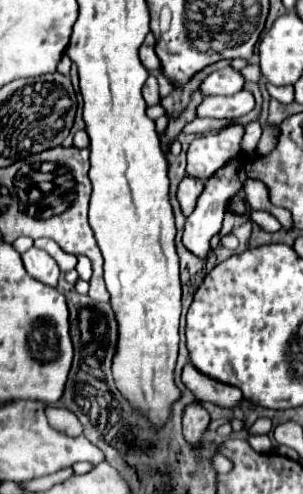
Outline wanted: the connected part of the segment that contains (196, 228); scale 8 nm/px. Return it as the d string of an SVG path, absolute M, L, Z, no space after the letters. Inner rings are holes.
M232 158L226 162L226 166L222 170L218 170L214 176L210 176L206 182L204 182L204 190L202 194L198 196L198 202L196 202L196 208L194 212L188 216L186 220L186 226L184 226L184 236L182 236L182 242L184 246L194 252L196 256L200 258L206 258L208 252L210 252L210 238L214 234L220 232L222 228L222 218L224 218L224 210L226 210L226 204L228 200L238 194L238 190L244 186L246 182L246 172L244 172L244 160L240 158Z

